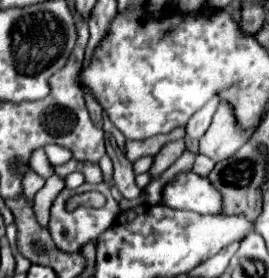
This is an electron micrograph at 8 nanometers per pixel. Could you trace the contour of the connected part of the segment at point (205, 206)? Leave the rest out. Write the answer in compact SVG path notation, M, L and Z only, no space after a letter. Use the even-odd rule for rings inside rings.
M184 172L164 188L164 204L176 210L192 210L198 214L224 214L222 194L194 172Z

